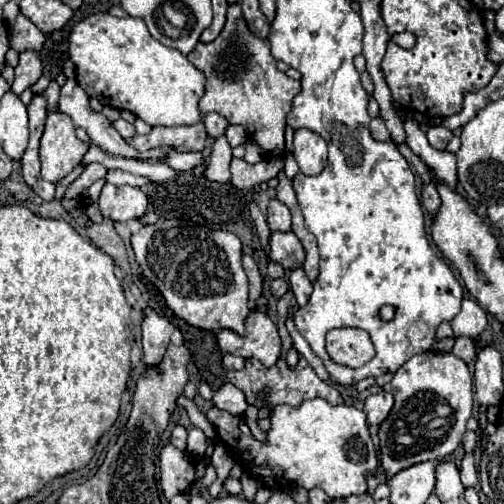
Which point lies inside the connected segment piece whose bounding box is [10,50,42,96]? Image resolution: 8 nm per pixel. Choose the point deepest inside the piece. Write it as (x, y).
(29, 70)

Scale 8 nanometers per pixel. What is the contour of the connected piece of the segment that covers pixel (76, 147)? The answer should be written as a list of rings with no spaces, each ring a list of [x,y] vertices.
[[[50,112],[46,118],[44,136],[40,140],[42,178],[58,182],[82,162],[88,148],[88,142],[76,138],[72,120],[66,114]]]

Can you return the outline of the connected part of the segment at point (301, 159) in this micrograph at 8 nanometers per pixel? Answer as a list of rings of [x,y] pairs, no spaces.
[[[296,130],[294,134],[294,150],[292,150],[300,172],[306,176],[316,176],[324,170],[328,162],[328,148],[326,140],[310,130]]]

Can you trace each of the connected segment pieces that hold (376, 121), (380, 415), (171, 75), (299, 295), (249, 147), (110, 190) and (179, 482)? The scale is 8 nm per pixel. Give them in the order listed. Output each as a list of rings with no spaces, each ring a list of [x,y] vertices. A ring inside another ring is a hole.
[[[372,118],[372,122],[370,122],[370,132],[372,132],[372,136],[374,136],[376,140],[390,140],[390,132],[388,132],[384,120],[380,120],[380,118]]]
[[[380,392],[380,394],[374,394],[374,396],[368,396],[364,400],[364,412],[366,412],[366,418],[368,418],[368,424],[372,426],[378,426],[386,420],[390,408],[394,404],[394,398],[390,392]]]
[[[96,12],[76,22],[68,34],[68,56],[76,66],[76,80],[84,92],[102,104],[118,110],[128,110],[150,126],[184,126],[200,122],[198,102],[204,94],[204,74],[196,70],[182,52],[154,40],[140,18],[116,18],[106,12]]]
[[[302,268],[292,270],[288,280],[290,280],[290,288],[292,288],[292,292],[294,292],[296,300],[298,300],[298,306],[304,306],[308,302],[308,296],[312,294],[312,282],[306,278]]]
[[[252,140],[247,141],[244,160],[250,164],[255,164],[262,160],[262,150],[256,142]]]
[[[104,184],[98,206],[102,216],[116,222],[128,222],[132,218],[142,218],[148,210],[148,196],[134,186],[114,186]]]
[[[166,444],[160,454],[160,472],[160,484],[168,500],[176,494],[188,492],[196,480],[192,458],[186,452],[176,450],[172,444]]]

